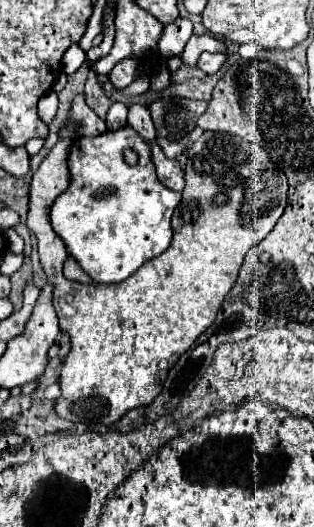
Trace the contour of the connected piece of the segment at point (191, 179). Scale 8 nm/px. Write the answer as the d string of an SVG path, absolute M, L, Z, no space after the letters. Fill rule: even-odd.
M132 104L128 108L128 126L132 126L148 144L152 152L152 162L156 166L158 180L172 188L172 190L184 190L182 200L174 210L172 216L172 230L174 238L170 248L160 254L158 258L152 258L142 266L134 276L120 284L76 284L66 280L62 274L62 267L68 258L65 244L60 242L56 232L50 226L50 206L54 202L54 196L66 190L70 172L66 168L70 142L60 140L44 158L36 174L32 176L30 190L28 190L28 218L26 226L34 232L38 238L38 252L42 268L46 264L46 276L50 282L54 282L54 308L60 318L60 330L70 334L70 352L62 364L60 370L60 398L54 404L54 410L60 418L70 422L80 422L86 426L98 426L98 424L114 424L118 422L128 410L138 406L148 406L162 390L162 382L176 358L180 358L194 342L196 338L210 328L214 322L224 296L230 292L230 288L236 282L238 270L244 262L246 252L256 246L262 238L270 234L270 230L280 220L284 208L286 208L286 190L288 182L282 170L268 158L268 154L240 138L226 132L204 132L188 150L188 164L182 172L180 164L176 160L170 160L162 154L160 146L156 144L154 124L150 118L150 110L140 104ZM70 298L76 312L70 316Z

